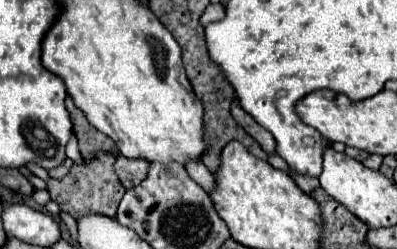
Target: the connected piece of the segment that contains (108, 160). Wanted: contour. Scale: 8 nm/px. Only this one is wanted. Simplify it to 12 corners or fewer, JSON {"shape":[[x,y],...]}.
{"shape":[[95,150],[47,192],[81,218],[113,218],[125,194],[115,154]]}

